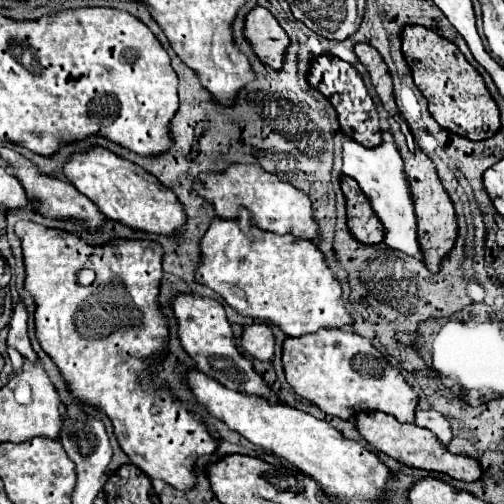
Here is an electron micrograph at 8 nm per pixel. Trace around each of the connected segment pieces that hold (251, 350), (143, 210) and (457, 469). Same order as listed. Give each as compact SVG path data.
M252 324L242 334L242 348L256 360L270 360L274 356L274 332L266 324Z
M90 148L74 154L66 162L64 174L78 188L78 192L88 196L100 208L106 218L116 220L132 230L170 236L186 224L186 212L170 188L160 184L144 168L112 154L106 148Z
M362 412L356 416L356 426L360 430L360 434L380 452L400 460L406 466L412 468L422 468L428 472L440 472L440 474L448 474L450 478L462 480L462 482L476 482L482 478L484 470L480 468L478 460L470 458L470 456L458 456L452 454L432 432L418 428L416 424L400 424L394 416L390 414L380 414L380 412Z

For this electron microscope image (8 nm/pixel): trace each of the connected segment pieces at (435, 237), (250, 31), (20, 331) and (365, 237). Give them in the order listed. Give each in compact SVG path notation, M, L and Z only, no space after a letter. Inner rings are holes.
M400 134L400 136L396 136L396 140L398 140L396 144L398 144L398 150L400 150L404 166L406 166L410 188L414 192L414 208L416 208L416 216L418 216L418 240L422 244L424 264L430 272L438 272L442 260L454 248L454 242L456 242L456 236L458 236L456 212L454 212L454 206L452 206L452 200L450 200L448 192L444 190L444 186L442 186L442 182L436 174L434 162L418 148L416 148L416 154L412 154L406 146L406 136Z
M256 6L246 16L246 36L264 64L274 70L282 68L290 38L270 10Z
M18 300L18 304L14 306L14 314L12 314L12 322L10 322L10 330L8 330L8 346L16 348L24 358L28 360L36 360L36 352L30 346L30 338L28 338L28 310L26 304L22 300Z
M348 176L342 178L342 192L346 196L348 228L356 240L362 244L380 244L384 240L384 226L378 220L376 212L370 208L364 192L358 188L356 180Z

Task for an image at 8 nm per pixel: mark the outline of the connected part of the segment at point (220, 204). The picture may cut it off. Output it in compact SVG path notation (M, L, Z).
M232 164L222 174L198 176L198 184L194 184L202 196L206 196L220 218L236 220L240 208L250 212L250 220L254 226L274 234L292 234L304 240L318 240L320 228L312 214L312 200L306 192L294 188L288 182L282 182L276 174L262 172L258 164Z

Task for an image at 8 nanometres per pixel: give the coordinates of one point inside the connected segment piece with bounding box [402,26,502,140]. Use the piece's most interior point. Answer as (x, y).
(459, 101)

